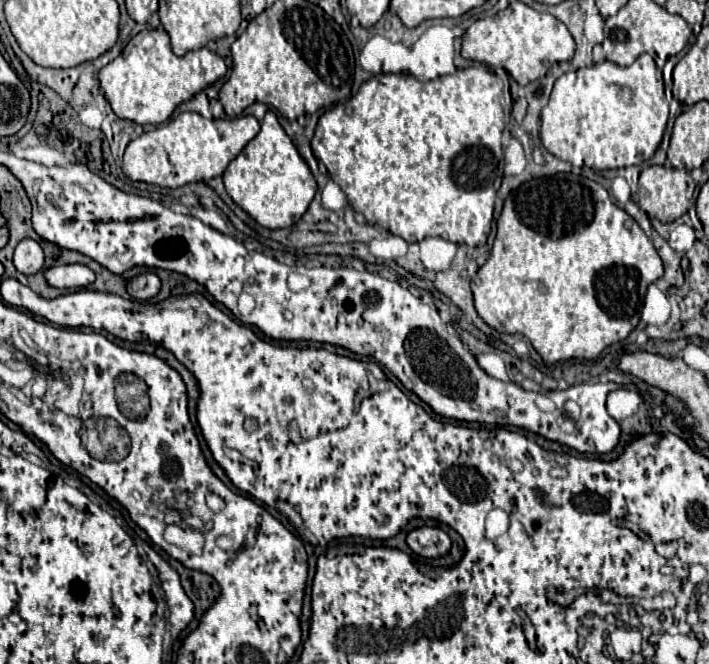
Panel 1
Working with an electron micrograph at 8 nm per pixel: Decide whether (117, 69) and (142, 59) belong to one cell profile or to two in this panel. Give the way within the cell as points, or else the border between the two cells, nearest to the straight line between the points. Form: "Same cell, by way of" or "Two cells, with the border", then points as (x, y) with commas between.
Same cell, by way of (130, 69)

